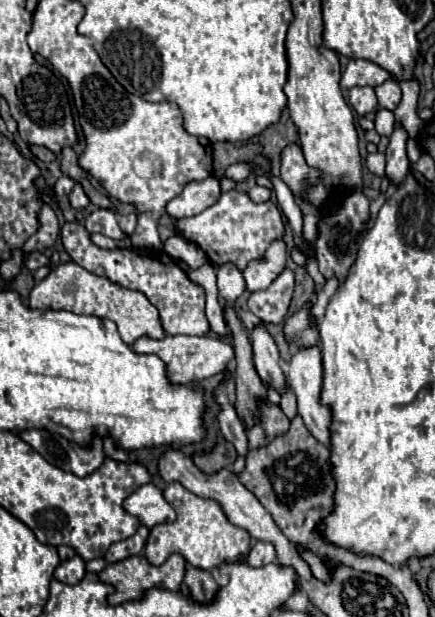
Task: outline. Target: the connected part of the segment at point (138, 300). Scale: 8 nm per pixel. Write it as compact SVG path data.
M67 262L51 270L47 278L43 278L29 294L29 308L31 310L71 310L75 314L93 314L97 318L107 318L117 324L121 340L125 344L133 344L137 338L165 338L165 332L159 322L157 308L135 290L121 288L107 278L95 276L85 268L77 266L75 262Z

